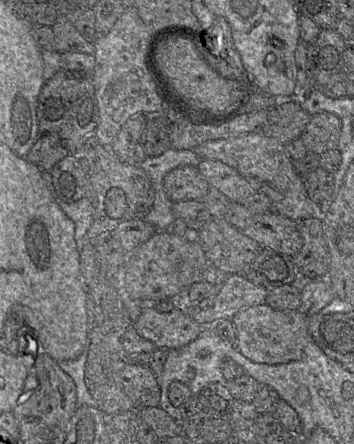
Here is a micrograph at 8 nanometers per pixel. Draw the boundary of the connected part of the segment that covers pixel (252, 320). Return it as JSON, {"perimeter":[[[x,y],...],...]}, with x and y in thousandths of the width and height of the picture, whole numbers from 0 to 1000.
{"perimeter":[[[740,682],[675,700],[653,723],[667,748],[667,784],[720,818],[774,822],[847,811],[859,804],[859,784],[876,770],[867,716],[842,698],[780,698]]]}

